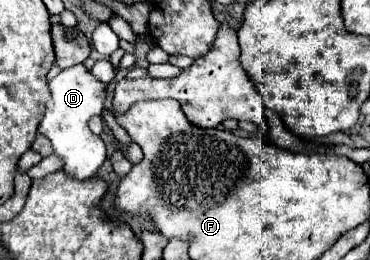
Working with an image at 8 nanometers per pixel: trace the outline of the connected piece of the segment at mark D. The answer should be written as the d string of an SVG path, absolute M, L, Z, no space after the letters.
M78 64L78 66L66 68L58 76L54 76L48 82L48 88L50 88L52 100L44 112L42 122L58 122L58 130L50 128L50 130L42 130L42 134L50 138L54 154L64 162L62 170L68 176L72 176L74 180L88 180L98 172L98 168L106 160L106 146L104 146L102 138L92 134L88 128L88 120L94 114L102 114L102 110L104 110L106 86L100 80L96 80L84 68L84 64Z

